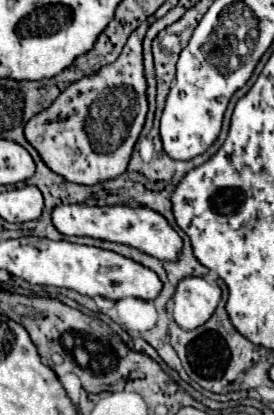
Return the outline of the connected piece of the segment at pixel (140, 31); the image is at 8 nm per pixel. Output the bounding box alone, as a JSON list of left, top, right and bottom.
[24,22,150,184]

